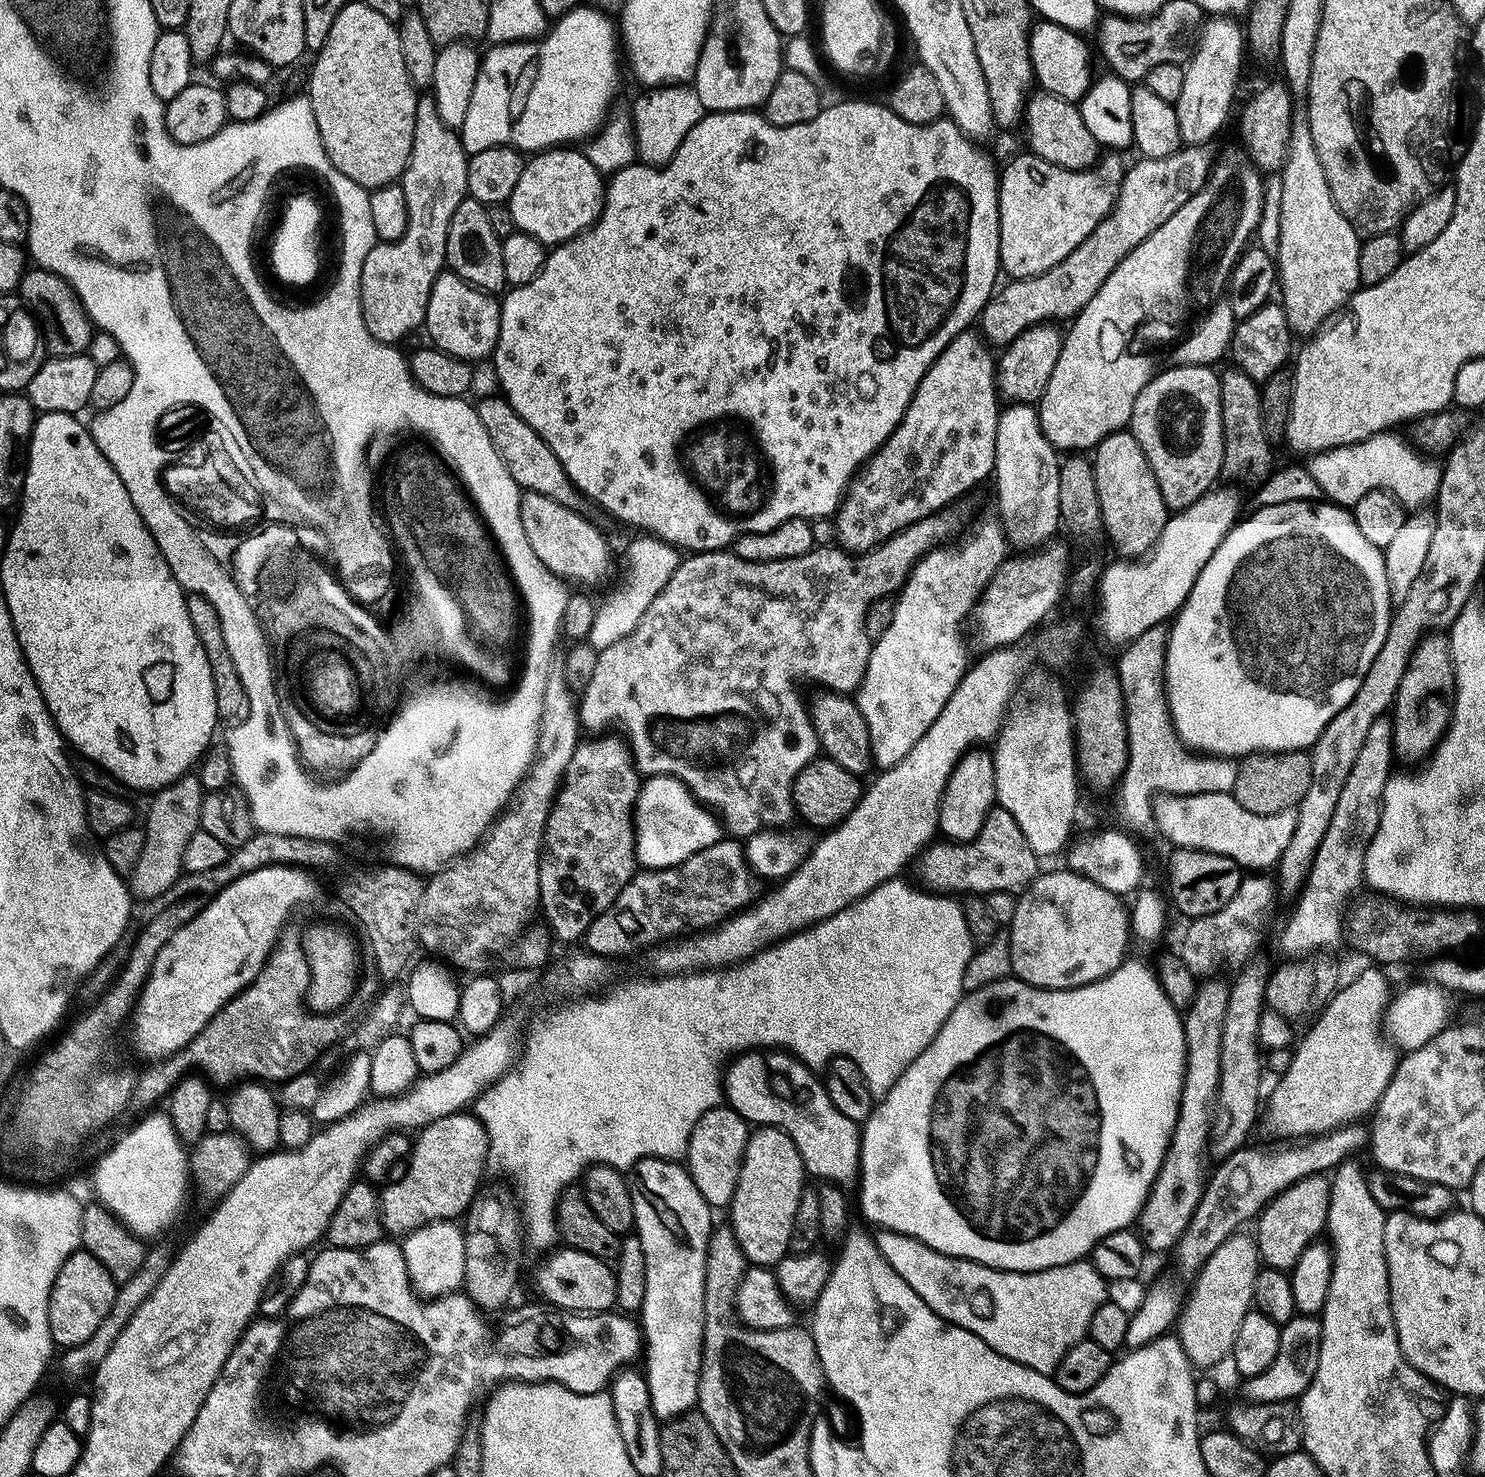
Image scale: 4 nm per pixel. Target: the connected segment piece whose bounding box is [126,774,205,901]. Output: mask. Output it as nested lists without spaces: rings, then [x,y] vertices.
[[[189,774],[180,777],[172,784],[160,789],[151,797],[148,804],[148,817],[142,821],[144,845],[138,858],[138,866],[134,866],[126,883],[131,895],[137,901],[160,900],[174,886],[185,871],[183,854],[187,843],[194,837],[200,826],[200,807],[205,796],[204,787],[200,784],[199,775]]]

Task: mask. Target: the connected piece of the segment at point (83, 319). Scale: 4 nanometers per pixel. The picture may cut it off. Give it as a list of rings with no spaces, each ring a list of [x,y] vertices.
[[[29,267],[22,281],[22,299],[38,321],[42,344],[49,357],[83,356],[87,353],[94,335],[94,325],[88,319],[78,294],[62,277],[47,272],[45,268]]]

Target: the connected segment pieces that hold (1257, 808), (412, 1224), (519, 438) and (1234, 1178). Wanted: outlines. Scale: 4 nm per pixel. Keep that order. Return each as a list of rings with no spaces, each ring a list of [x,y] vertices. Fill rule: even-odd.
[[[1307,751],[1295,752],[1253,752],[1239,761],[1230,795],[1250,814],[1278,814],[1287,808],[1296,808],[1300,799],[1306,794],[1312,777],[1312,758]]]
[[[461,1110],[432,1120],[411,1141],[408,1169],[393,1184],[388,1182],[380,1188],[378,1219],[383,1231],[392,1235],[389,1237],[403,1238],[427,1224],[463,1217],[481,1191],[480,1179],[487,1162],[488,1135],[475,1114]]]
[[[495,395],[488,396],[485,400],[475,401],[474,407],[478,418],[482,418],[482,426],[486,426],[494,449],[501,456],[511,478],[514,478],[514,482],[522,490],[541,492],[543,496],[549,496],[560,505],[573,510],[579,509],[582,494],[573,486],[572,479],[568,477],[566,470],[558,462],[554,450],[550,450],[550,446],[545,440],[508,405],[503,395]]]
[[[1363,1123],[1344,1124],[1340,1128],[1335,1128],[1329,1132],[1323,1132],[1320,1136],[1301,1139],[1299,1142],[1292,1142],[1289,1148],[1252,1148],[1253,1146],[1245,1146],[1240,1148],[1234,1154],[1227,1156],[1225,1160],[1219,1161],[1215,1165],[1216,1169],[1211,1169],[1210,1175],[1207,1177],[1204,1193],[1198,1202],[1198,1206],[1194,1210],[1194,1214],[1190,1218],[1190,1222],[1186,1226],[1186,1230],[1182,1234],[1182,1238],[1178,1241],[1174,1249],[1176,1255],[1176,1268],[1182,1275],[1187,1278],[1195,1277],[1200,1267],[1206,1262],[1206,1258],[1210,1258],[1210,1254],[1214,1254],[1214,1250],[1218,1250],[1218,1246],[1222,1242],[1226,1242],[1226,1238],[1237,1235],[1241,1231],[1240,1224],[1255,1221],[1260,1211],[1267,1206],[1276,1195],[1282,1190],[1286,1190],[1294,1182],[1298,1182],[1307,1176],[1319,1176],[1334,1170],[1343,1162],[1349,1159],[1358,1148],[1364,1144],[1367,1145],[1370,1140],[1370,1132]]]

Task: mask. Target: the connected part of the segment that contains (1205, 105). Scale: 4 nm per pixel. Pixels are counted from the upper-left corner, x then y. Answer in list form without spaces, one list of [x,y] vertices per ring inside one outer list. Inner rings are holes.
[[[1232,16],[1205,19],[1195,41],[1196,53],[1184,68],[1182,94],[1176,99],[1178,130],[1185,145],[1209,145],[1228,120],[1232,98],[1236,92],[1236,78],[1246,57],[1246,32],[1235,24]]]

